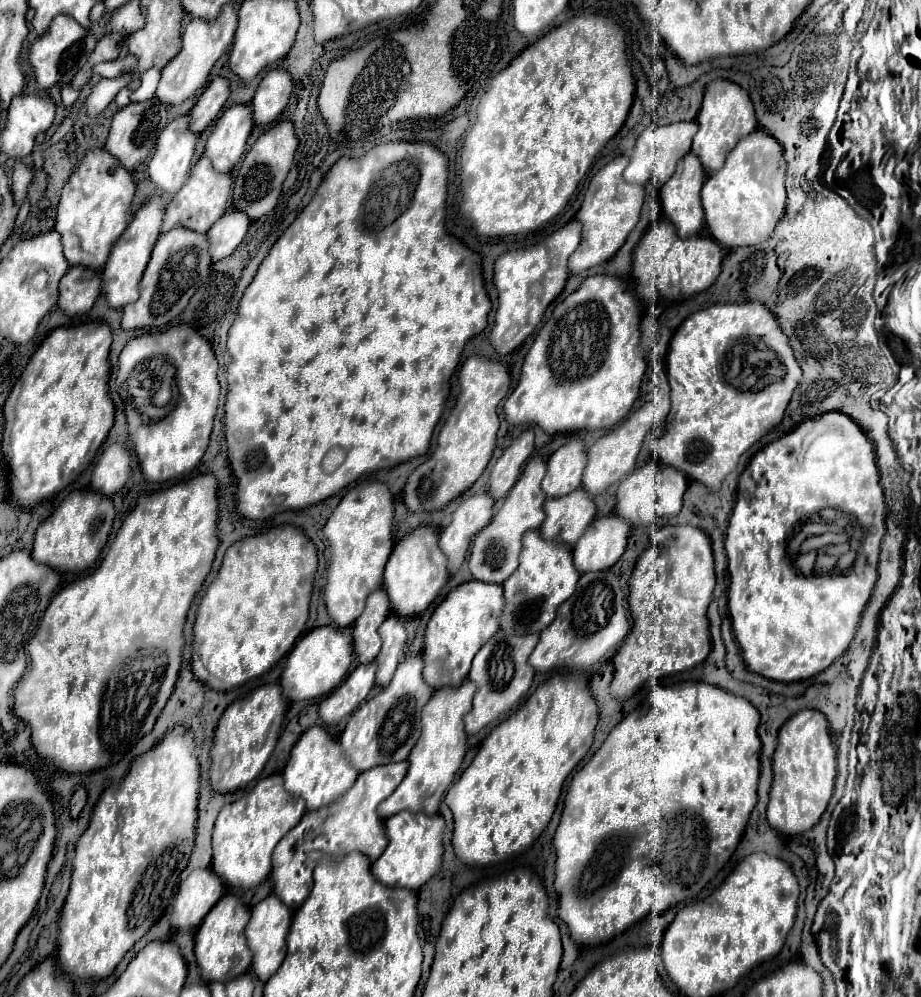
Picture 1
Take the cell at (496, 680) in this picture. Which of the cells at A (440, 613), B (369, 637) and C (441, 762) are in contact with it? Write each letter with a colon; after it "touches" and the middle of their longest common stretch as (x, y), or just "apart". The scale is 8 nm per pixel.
A: touches (478, 650)
B: apart
C: touches (471, 706)

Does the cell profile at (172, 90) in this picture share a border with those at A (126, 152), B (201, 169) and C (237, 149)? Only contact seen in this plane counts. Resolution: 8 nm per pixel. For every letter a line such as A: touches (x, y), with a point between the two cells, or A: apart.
A: touches (160, 100)
B: apart
C: apart

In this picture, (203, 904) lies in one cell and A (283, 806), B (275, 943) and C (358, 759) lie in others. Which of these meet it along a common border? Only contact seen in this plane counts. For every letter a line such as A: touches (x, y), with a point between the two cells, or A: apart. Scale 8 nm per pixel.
A: touches (219, 876)
B: apart
C: apart

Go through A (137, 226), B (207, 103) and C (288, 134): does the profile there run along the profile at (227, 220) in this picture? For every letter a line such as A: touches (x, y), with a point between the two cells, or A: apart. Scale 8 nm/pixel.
A: apart
B: apart
C: touches (243, 212)

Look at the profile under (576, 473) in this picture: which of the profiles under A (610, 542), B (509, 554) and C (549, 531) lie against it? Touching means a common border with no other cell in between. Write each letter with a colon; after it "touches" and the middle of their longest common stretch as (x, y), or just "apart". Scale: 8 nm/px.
A: apart
B: touches (542, 479)
C: touches (561, 495)

